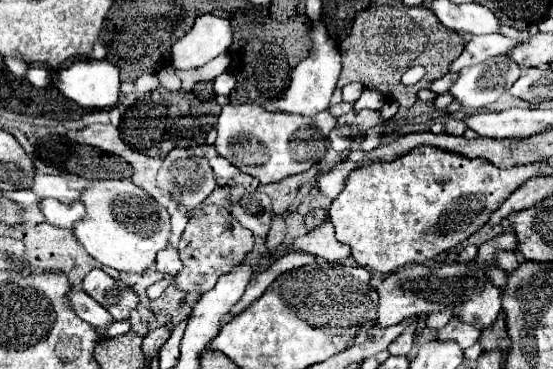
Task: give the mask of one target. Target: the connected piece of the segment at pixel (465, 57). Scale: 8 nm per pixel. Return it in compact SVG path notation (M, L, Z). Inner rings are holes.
M484 34L484 36L474 36L462 50L462 54L450 64L448 72L458 72L464 66L472 66L472 64L480 64L486 58L498 56L498 54L506 54L508 50L512 50L518 42L512 38L506 38L502 34Z

